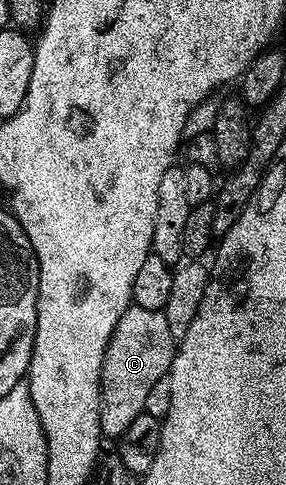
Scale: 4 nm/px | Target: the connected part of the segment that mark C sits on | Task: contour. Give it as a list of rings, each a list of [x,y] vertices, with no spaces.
[[[131,304],[119,316],[101,369],[101,433],[106,439],[119,440],[135,416],[145,413],[147,396],[154,384],[167,377],[175,351],[177,342],[171,336],[164,310]]]

